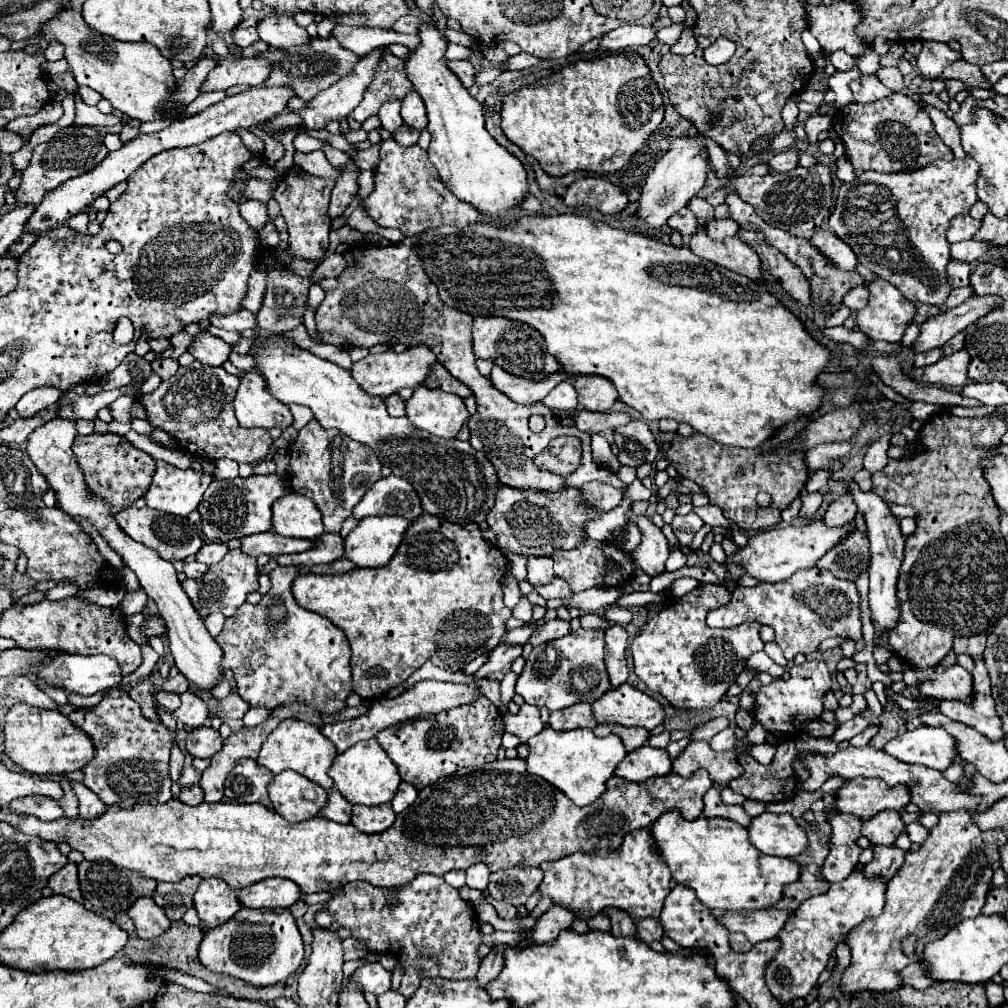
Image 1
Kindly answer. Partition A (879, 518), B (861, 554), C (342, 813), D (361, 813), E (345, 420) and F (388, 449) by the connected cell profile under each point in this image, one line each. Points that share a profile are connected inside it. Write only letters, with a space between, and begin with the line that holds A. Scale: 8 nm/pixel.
A
B
C
D
E F

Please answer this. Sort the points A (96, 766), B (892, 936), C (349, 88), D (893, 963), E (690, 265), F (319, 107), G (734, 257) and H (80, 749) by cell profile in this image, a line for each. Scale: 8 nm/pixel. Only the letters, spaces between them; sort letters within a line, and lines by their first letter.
A
B D
C F
E
G
H

